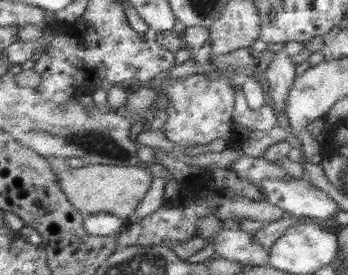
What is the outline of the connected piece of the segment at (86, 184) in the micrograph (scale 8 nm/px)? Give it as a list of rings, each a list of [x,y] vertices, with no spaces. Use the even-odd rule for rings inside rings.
[[[48,157],[49,163],[57,172],[59,185],[70,202],[83,213],[108,213],[118,218],[131,217],[143,198],[152,188],[153,173],[143,165],[132,167],[116,165],[86,165],[72,168],[67,162],[60,164],[58,157]]]

